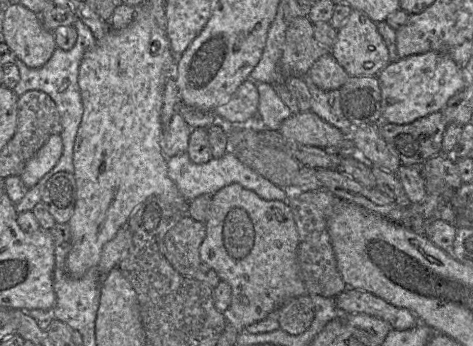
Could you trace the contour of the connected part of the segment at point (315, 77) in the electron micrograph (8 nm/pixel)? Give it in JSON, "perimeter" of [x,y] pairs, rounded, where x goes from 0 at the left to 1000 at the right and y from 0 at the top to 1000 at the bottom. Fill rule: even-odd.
{"perimeter":[[[698,150],[681,159],[662,182],[651,217],[664,243],[685,263],[719,257],[738,223]]]}

